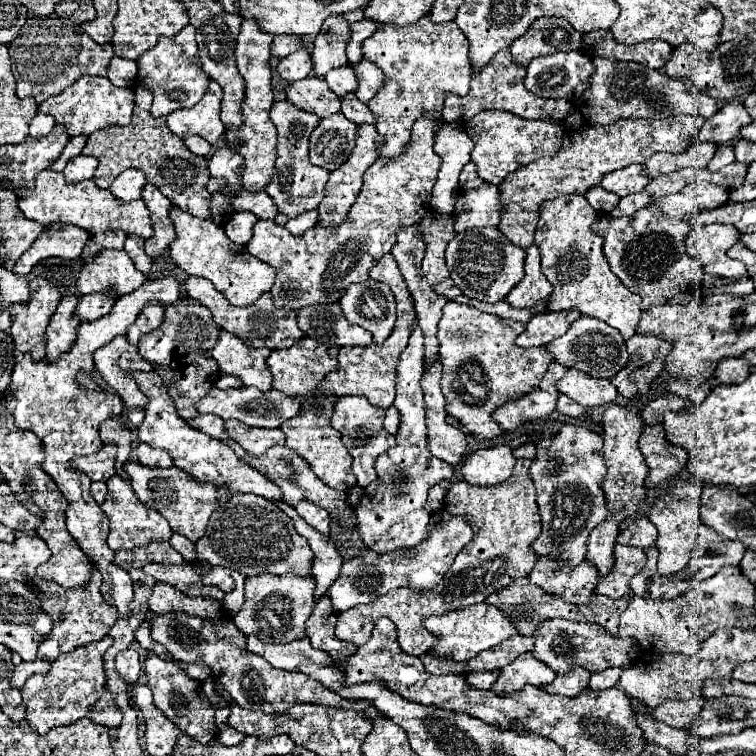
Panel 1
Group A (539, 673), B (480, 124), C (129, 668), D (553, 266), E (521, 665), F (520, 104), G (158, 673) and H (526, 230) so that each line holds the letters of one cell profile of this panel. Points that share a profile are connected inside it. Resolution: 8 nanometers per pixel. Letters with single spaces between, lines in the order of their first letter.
A E
B
C
D
F
G
H

